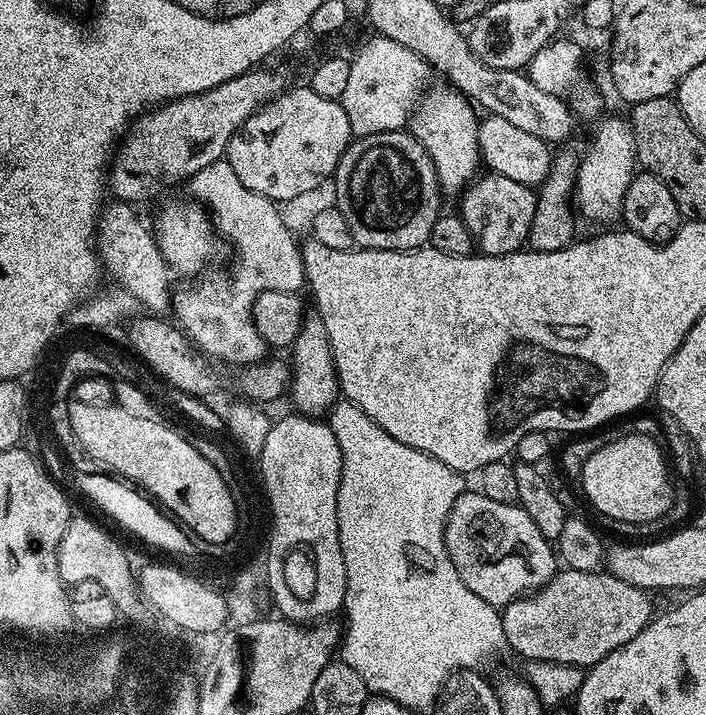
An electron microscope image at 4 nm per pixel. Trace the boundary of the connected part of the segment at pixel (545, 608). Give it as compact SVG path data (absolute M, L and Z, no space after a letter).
M573 568L557 571L550 583L527 596L519 596L502 609L502 630L509 649L513 648L528 662L558 662L572 664L585 670L598 663L606 654L618 650L618 646L626 646L651 622L654 609L652 600L643 588L630 586L630 582L622 582L622 578L614 578L606 570L583 572Z

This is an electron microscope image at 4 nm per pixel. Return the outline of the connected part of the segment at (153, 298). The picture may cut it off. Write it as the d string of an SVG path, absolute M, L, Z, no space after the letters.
M109 199L101 207L94 243L103 271L107 275L109 272L112 280L140 301L149 313L164 314L172 306L173 289L168 288L170 269L162 258L162 250L156 245L153 229L149 225L147 228L136 212L139 211L124 200Z

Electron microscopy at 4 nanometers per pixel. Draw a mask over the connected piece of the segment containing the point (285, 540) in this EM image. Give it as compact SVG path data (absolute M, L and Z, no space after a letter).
M291 414L276 420L271 425L266 442L263 443L258 461L264 466L264 475L267 476L268 489L272 494L272 502L276 507L275 540L272 540L271 575L266 581L268 592L276 603L276 608L281 617L301 626L311 626L317 622L327 621L335 612L339 613L344 607L346 598L346 562L342 558L342 546L338 538L338 486L342 474L342 450L338 450L338 438L334 438L334 430L320 418Z

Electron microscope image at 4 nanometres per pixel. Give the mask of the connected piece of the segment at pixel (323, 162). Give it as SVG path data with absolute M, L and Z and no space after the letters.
M307 86L289 87L271 100L250 117L230 138L230 146L226 153L228 165L238 174L242 186L254 190L254 194L262 194L277 202L296 200L307 192L312 192L323 180L333 179L338 162L354 137L350 118L346 114L343 103L339 100L321 98Z

